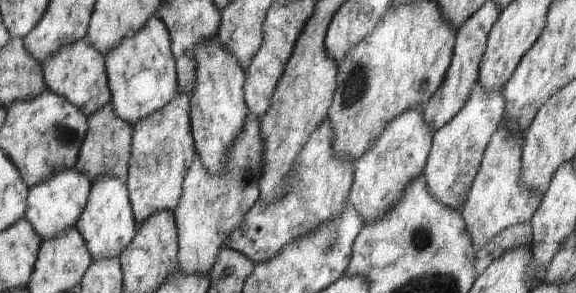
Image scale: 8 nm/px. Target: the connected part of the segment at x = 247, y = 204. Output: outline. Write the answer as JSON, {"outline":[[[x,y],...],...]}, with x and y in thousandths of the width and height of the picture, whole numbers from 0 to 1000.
{"outline":[[[432,386],[427,399],[425,440],[413,461],[413,474],[406,485],[406,502],[399,502],[398,539],[392,543],[392,563],[385,577],[385,590],[368,597],[342,536],[342,549],[330,573],[328,594],[323,601],[321,631],[318,635],[318,662],[313,700],[304,720],[304,744],[309,771],[309,898],[311,915],[319,918],[323,932],[351,932],[361,939],[378,891],[385,846],[398,823],[399,802],[411,785],[425,754],[425,741],[439,717],[439,706],[453,679],[453,638],[448,638],[451,611],[455,611],[455,570],[460,567],[458,529],[460,488],[455,474],[455,416],[453,403],[444,399],[441,386]]]}

